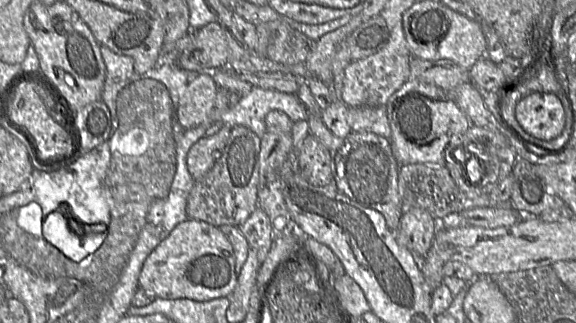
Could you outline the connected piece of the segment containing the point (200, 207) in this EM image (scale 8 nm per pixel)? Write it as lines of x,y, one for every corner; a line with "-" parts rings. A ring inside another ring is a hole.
241,125
231,127
227,141
213,167
191,190
187,202
188,219
203,221
218,228
222,225
239,227
243,224
258,207
259,153
260,138
253,131

